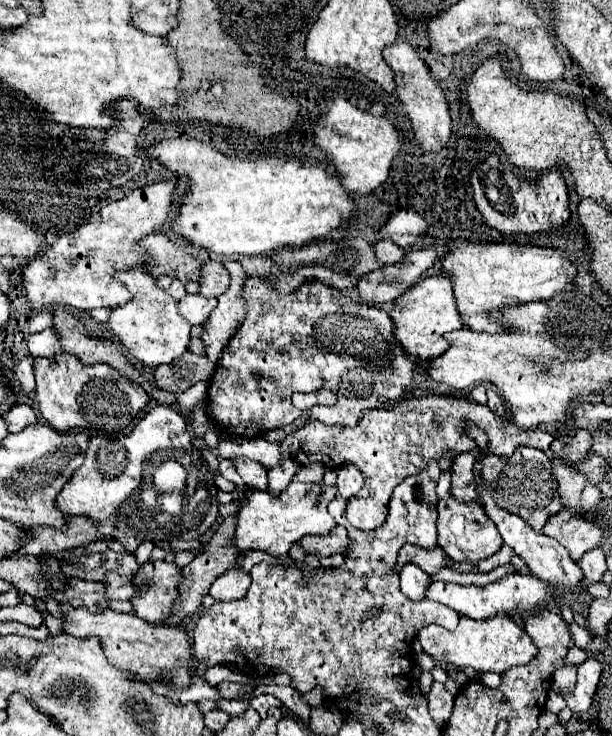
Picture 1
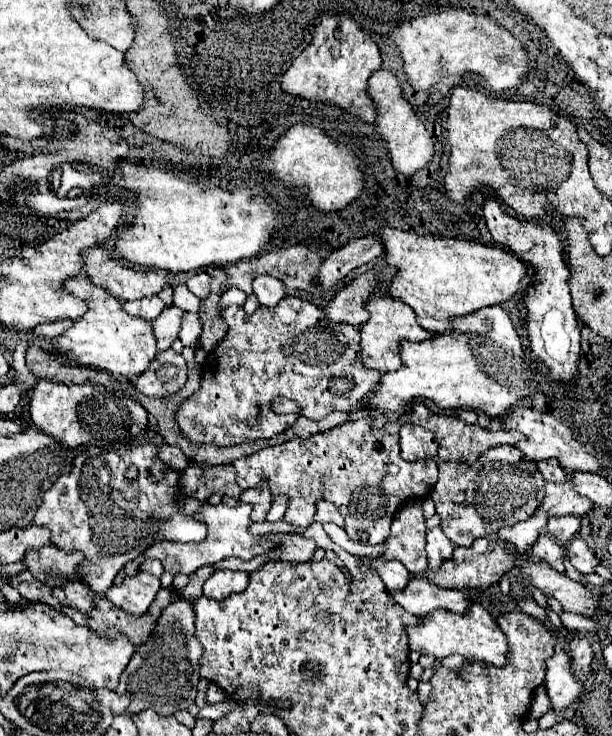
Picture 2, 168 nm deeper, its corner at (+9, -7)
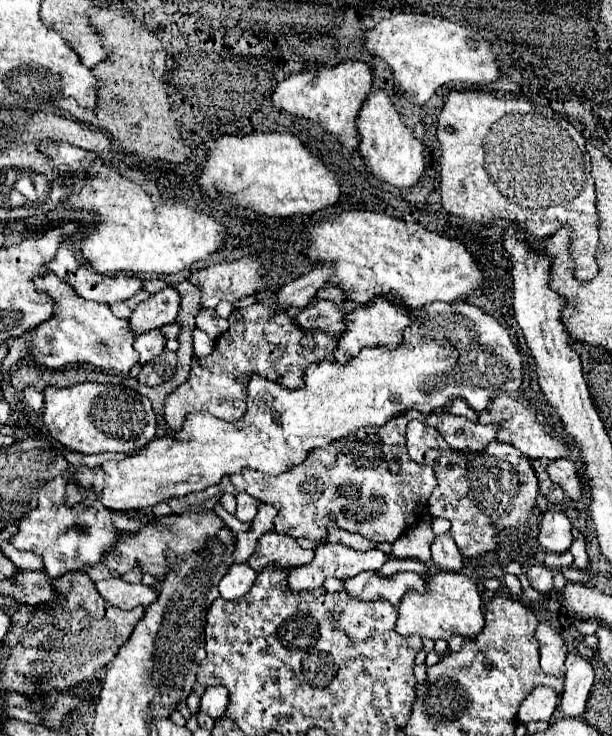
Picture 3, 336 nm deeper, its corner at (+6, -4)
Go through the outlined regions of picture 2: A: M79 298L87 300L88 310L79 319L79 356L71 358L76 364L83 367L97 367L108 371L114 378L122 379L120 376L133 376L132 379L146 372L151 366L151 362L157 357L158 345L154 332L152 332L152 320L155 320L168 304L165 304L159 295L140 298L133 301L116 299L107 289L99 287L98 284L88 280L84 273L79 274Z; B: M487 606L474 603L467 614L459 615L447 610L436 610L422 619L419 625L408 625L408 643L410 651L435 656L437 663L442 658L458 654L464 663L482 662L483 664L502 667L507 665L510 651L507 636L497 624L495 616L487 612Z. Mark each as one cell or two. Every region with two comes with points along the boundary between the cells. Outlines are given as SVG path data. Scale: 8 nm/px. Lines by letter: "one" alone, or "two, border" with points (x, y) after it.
A: two, border (124, 303), (123, 308), (128, 313), (145, 317), (151, 321)
B: one

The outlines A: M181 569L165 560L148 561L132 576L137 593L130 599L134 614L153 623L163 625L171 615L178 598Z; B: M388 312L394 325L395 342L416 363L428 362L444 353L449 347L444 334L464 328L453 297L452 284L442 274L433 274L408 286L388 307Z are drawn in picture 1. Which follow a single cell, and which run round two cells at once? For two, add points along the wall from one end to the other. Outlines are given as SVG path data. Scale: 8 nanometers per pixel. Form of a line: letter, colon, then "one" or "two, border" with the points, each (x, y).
A: one
B: one

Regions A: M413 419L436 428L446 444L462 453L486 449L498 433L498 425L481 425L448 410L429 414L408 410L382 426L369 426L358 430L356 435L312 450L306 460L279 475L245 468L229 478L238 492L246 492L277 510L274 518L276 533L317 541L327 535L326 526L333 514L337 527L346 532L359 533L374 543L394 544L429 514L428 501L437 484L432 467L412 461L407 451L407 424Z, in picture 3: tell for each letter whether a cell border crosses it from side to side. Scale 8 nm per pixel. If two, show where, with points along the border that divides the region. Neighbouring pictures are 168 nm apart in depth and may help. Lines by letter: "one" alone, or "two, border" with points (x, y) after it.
A: one

